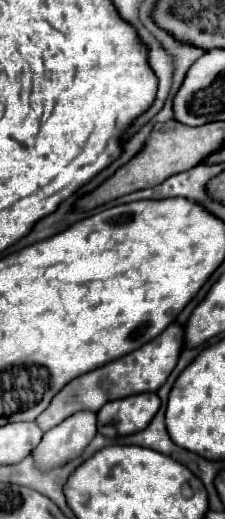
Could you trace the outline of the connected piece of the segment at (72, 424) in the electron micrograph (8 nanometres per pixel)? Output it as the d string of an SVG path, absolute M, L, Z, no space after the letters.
M81 411L73 417L67 417L61 425L49 429L37 445L33 455L37 457L37 465L41 469L49 469L49 465L63 465L69 457L77 457L89 441L97 433L97 413Z

